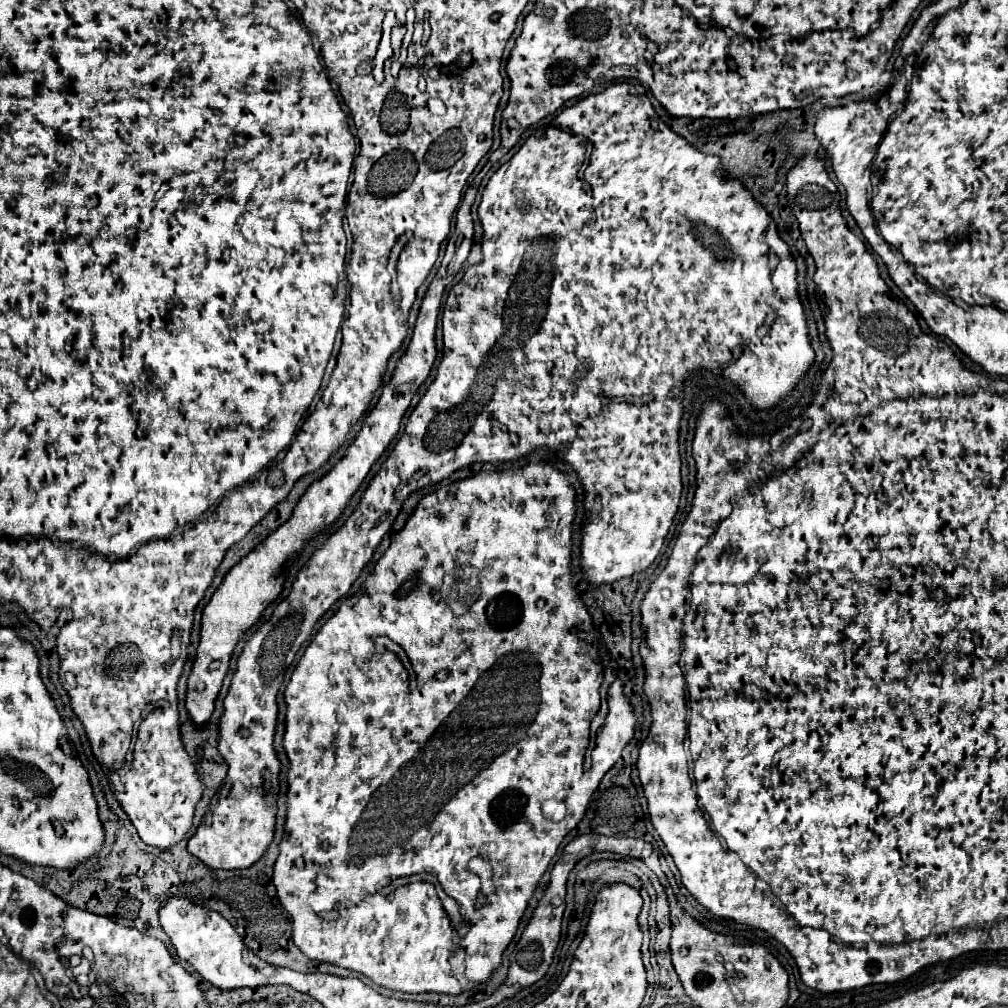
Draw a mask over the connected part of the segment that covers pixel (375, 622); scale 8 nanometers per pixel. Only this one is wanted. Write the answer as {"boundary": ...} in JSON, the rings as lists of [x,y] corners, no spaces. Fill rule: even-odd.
{"boundary":[[[527,464],[525,468],[515,472],[479,472],[477,476],[457,482],[455,487],[449,490],[439,488],[427,494],[417,504],[405,528],[393,538],[387,552],[381,556],[373,572],[367,576],[363,592],[359,594],[357,602],[353,606],[341,604],[341,608],[321,626],[317,636],[307,646],[285,688],[287,726],[283,746],[291,760],[287,774],[289,780],[287,824],[285,824],[287,838],[281,842],[281,854],[275,862],[275,874],[273,874],[277,896],[285,906],[285,910],[291,914],[293,942],[307,958],[361,972],[383,988],[415,994],[461,992],[459,980],[451,974],[449,966],[451,952],[457,944],[461,944],[465,950],[465,978],[469,982],[487,982],[491,972],[501,964],[503,950],[513,940],[519,918],[523,916],[527,902],[539,878],[547,870],[551,858],[555,856],[563,836],[579,824],[579,820],[587,810],[591,794],[599,786],[605,772],[619,760],[621,750],[633,738],[635,730],[635,716],[631,702],[625,698],[621,682],[615,682],[607,690],[609,714],[597,734],[597,746],[591,768],[583,770],[585,750],[589,744],[589,724],[601,706],[599,686],[603,682],[603,668],[599,664],[597,644],[585,642],[577,636],[579,632],[585,632],[591,634],[593,638],[599,638],[595,628],[591,626],[591,616],[587,614],[581,598],[571,586],[569,560],[571,560],[573,516],[575,516],[575,490],[565,480],[565,474],[547,464]],[[537,600],[543,600],[545,606],[537,608]],[[379,636],[391,638],[407,652],[407,658],[411,660],[411,666],[417,676],[415,692],[409,690],[409,674],[403,668],[401,660],[395,658],[395,654],[387,652],[383,646],[377,646],[375,638]],[[477,854],[489,858],[493,864],[497,890],[489,896],[483,894],[479,876],[467,870],[469,860]],[[299,856],[303,856],[305,860],[303,868],[295,866],[295,858]],[[411,874],[431,874],[439,878],[439,886],[443,886],[447,896],[455,898],[461,904],[463,916],[471,922],[471,930],[465,934],[465,938],[459,938],[452,923],[449,922],[433,882],[409,882],[403,886],[399,884],[391,886],[393,880]]]}

